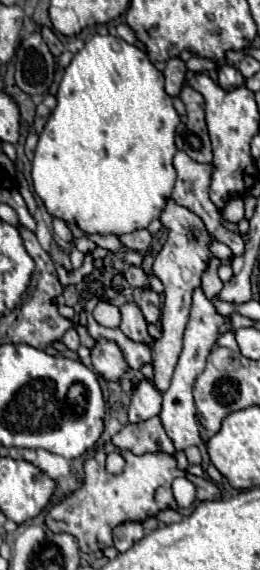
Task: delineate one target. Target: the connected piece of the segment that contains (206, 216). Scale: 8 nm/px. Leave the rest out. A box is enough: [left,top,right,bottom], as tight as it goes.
[170,150,244,256]

